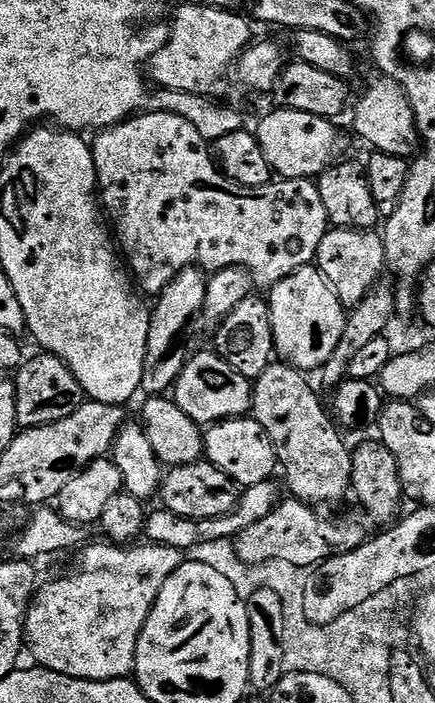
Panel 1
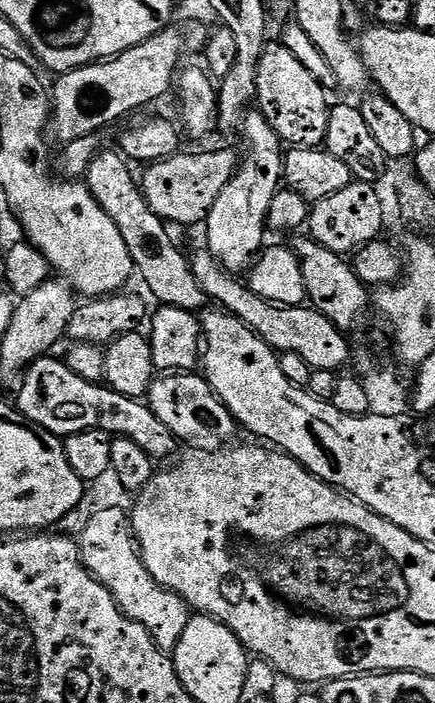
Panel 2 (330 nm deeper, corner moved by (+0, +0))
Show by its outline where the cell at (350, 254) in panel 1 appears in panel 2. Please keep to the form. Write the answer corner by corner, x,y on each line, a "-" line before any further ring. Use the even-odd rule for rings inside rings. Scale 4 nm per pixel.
354,182
330,198
322,198
311,205
306,225
311,239
318,241
326,250
337,252
342,257
355,254
371,240
381,239
384,228
384,204
380,201
377,189
371,184

